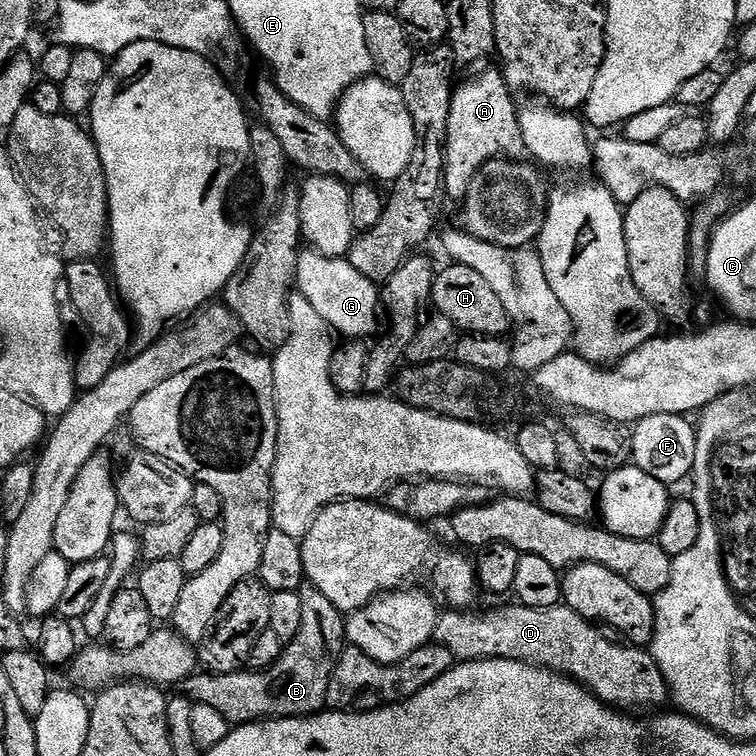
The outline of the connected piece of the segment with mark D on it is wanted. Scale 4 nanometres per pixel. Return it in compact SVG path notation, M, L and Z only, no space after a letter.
M519 602L511 603L505 608L492 608L489 612L441 611L436 623L435 643L446 646L452 657L460 662L517 660L549 668L554 674L575 680L601 702L617 710L660 710L667 705L664 703L669 703L668 683L651 651L619 639L611 640L607 631L582 618L582 614L563 602L549 608L527 608Z

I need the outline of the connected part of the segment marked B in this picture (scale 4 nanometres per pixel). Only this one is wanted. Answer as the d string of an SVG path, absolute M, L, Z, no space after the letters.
M305 583L299 593L302 598L302 626L298 634L285 643L284 652L274 666L230 674L200 670L184 681L183 695L193 704L218 710L218 714L222 714L222 718L226 718L232 726L285 716L314 716L321 711L326 705L330 674L346 647L346 616L313 584Z

